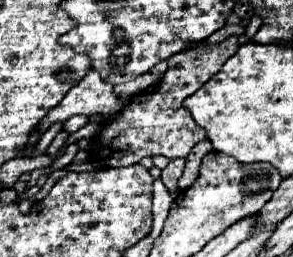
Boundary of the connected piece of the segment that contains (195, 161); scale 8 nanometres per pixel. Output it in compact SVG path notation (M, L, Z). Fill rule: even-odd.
M203 140L199 142L187 156L187 164L185 164L185 170L183 170L183 176L179 178L179 188L185 190L189 188L195 180L197 180L197 174L199 174L199 166L201 166L201 160L207 152L213 150L213 144L209 140Z

